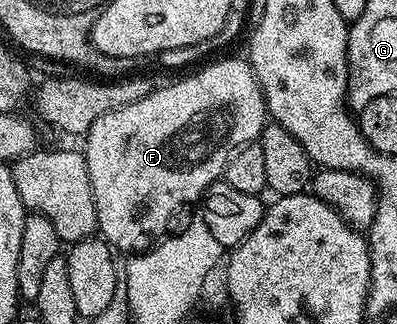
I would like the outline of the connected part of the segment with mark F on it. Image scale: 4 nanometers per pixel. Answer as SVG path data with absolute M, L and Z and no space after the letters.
M240 57L240 59L220 59L217 63L212 63L209 67L202 68L197 75L188 75L185 79L178 80L177 83L166 84L165 87L157 86L149 95L142 97L142 101L134 101L134 105L126 105L125 107L114 109L110 113L102 113L102 117L98 117L94 121L94 125L90 125L86 136L88 144L83 144L82 147L84 160L90 173L90 185L94 193L96 226L99 238L103 239L109 247L117 252L128 250L128 252L131 252L133 249L136 249L131 249L131 247L138 246L147 235L152 235L155 231L162 230L167 225L168 218L179 207L184 207L187 203L192 202L192 204L195 204L203 196L206 188L223 176L226 165L233 153L238 148L245 147L246 144L259 140L261 133L264 132L264 125L269 122L269 119L268 105L264 100L264 90L260 88L260 83L256 80L256 75L252 71L252 64L244 57Z

